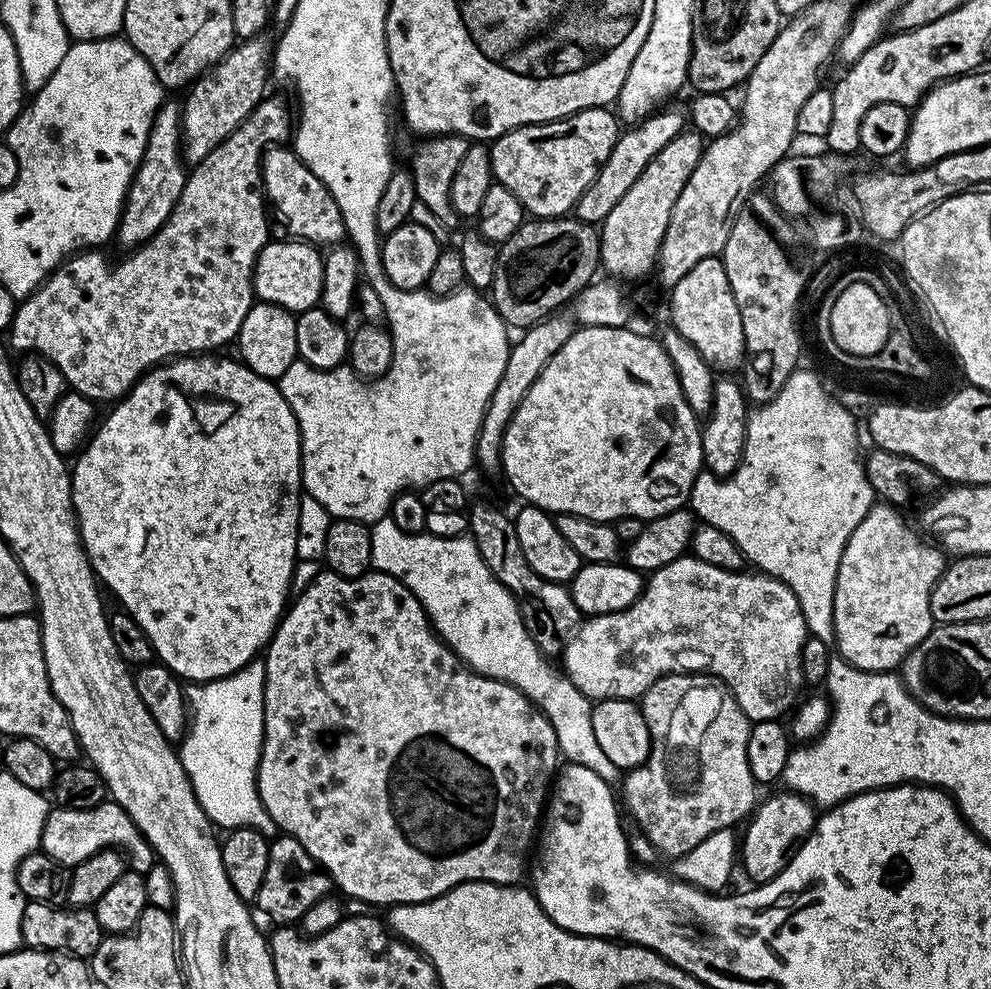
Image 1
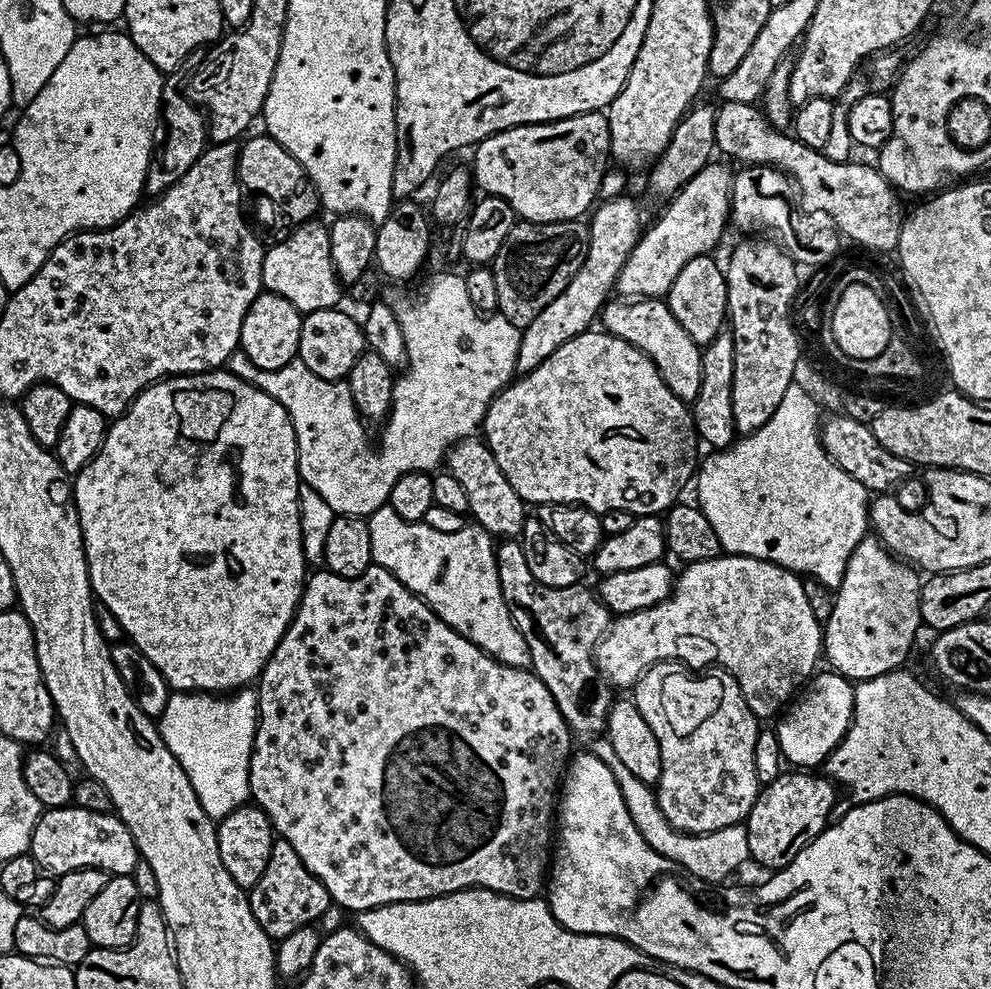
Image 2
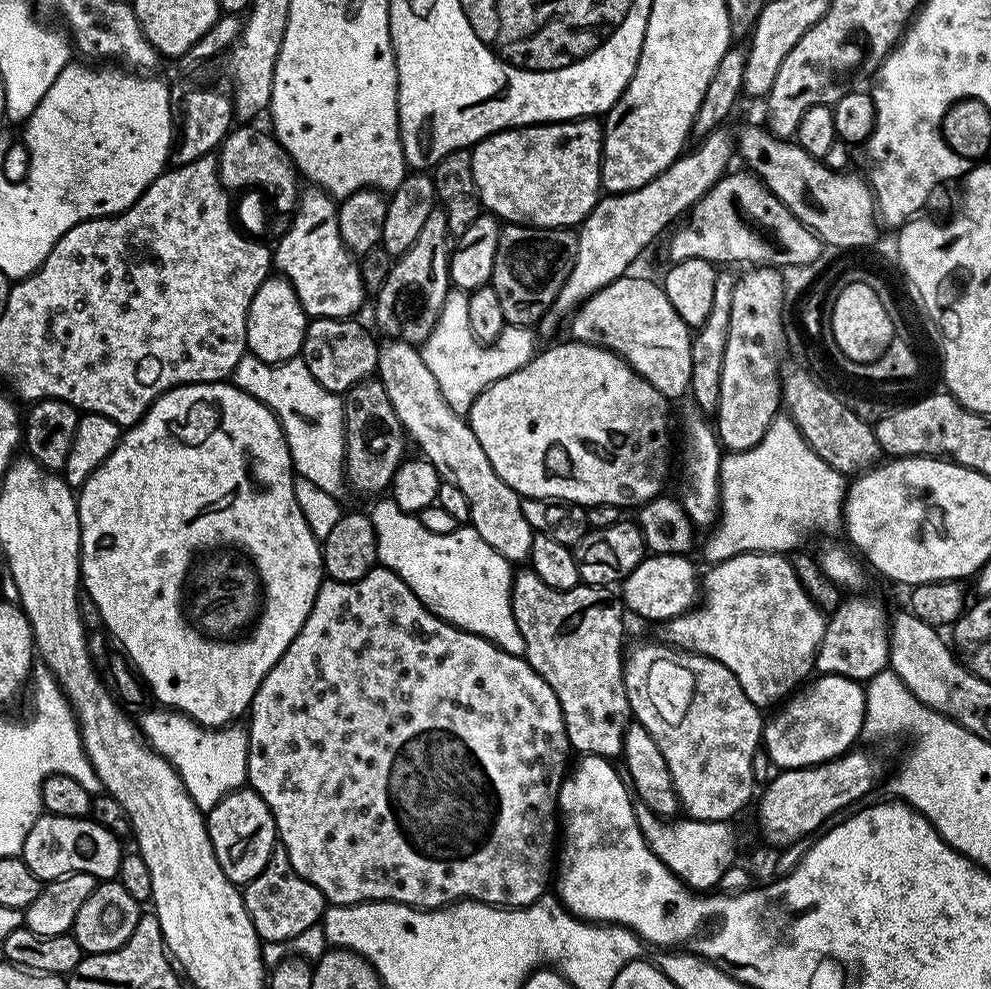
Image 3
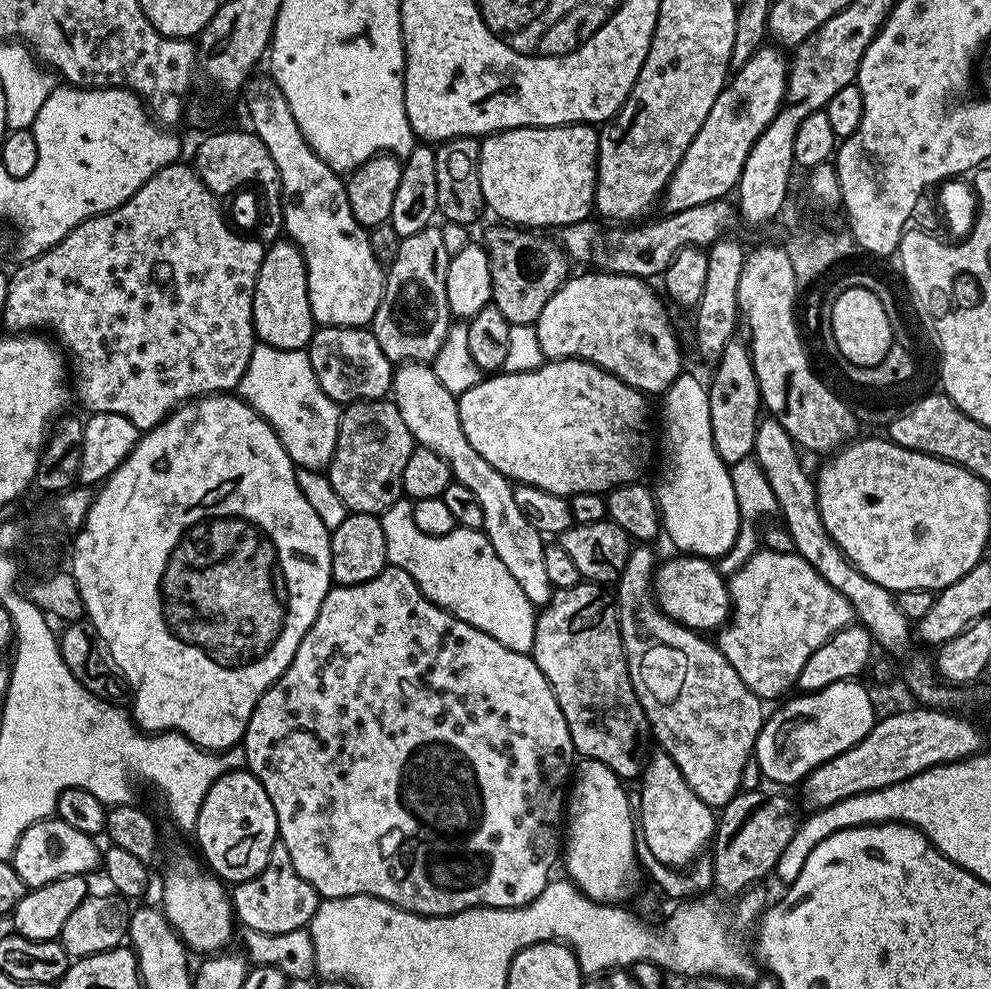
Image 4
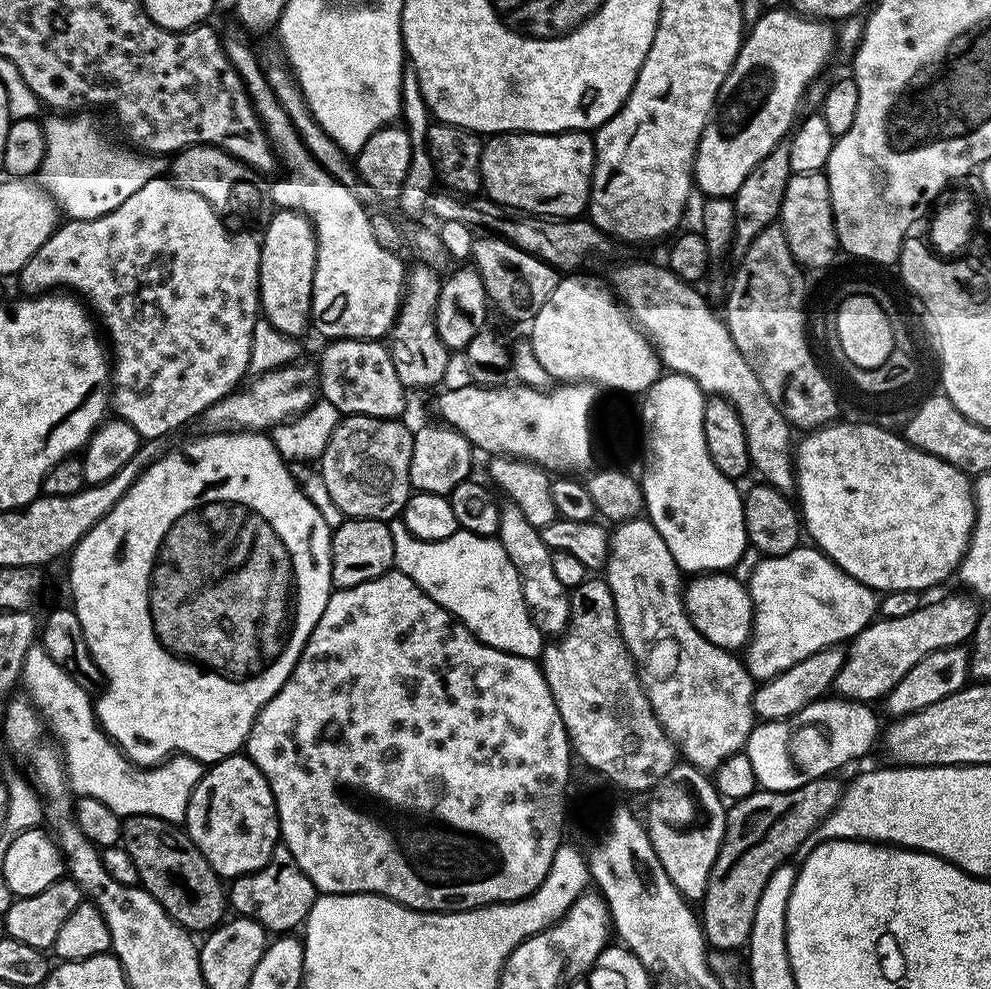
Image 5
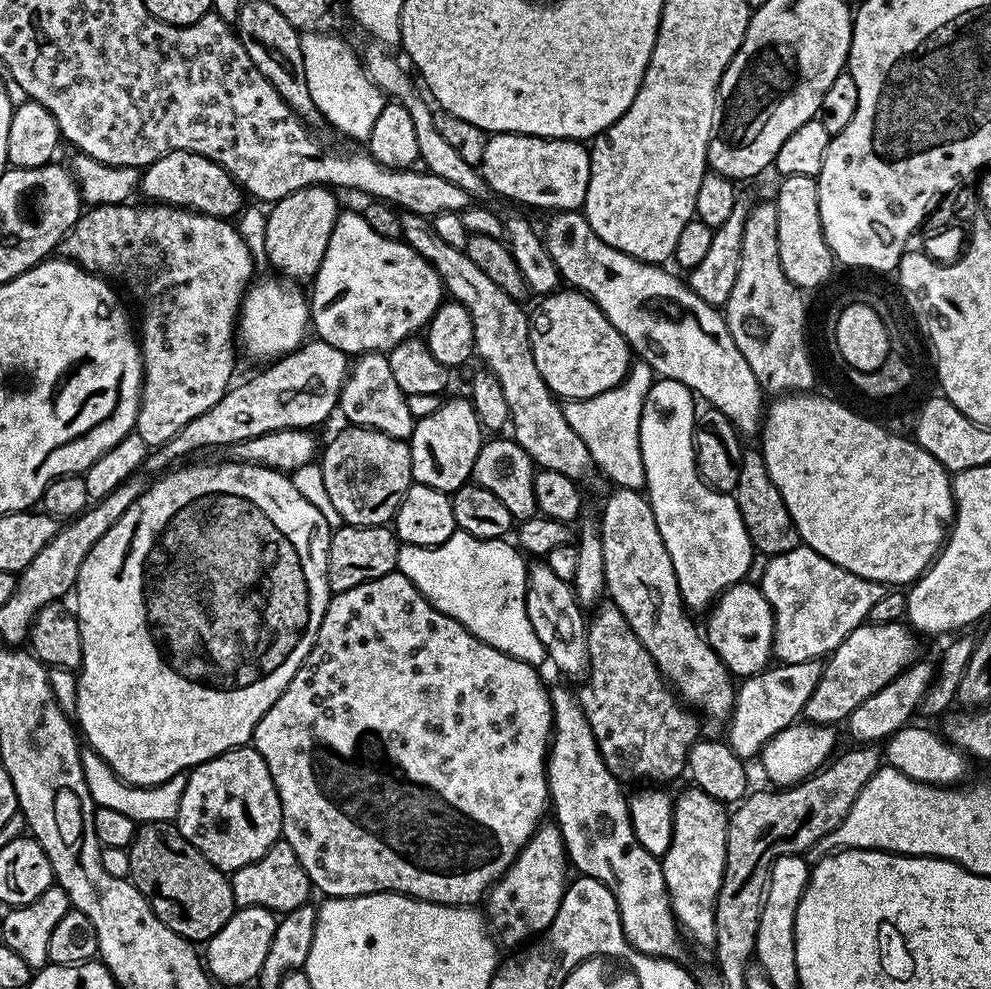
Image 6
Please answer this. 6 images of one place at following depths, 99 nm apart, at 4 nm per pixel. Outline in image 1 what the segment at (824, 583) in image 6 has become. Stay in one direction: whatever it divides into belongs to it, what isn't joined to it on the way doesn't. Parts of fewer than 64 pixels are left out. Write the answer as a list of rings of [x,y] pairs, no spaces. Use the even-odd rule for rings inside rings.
[[[685,554],[679,556],[674,562],[662,566],[658,571],[651,573],[647,577],[644,585],[644,591],[640,597],[626,610],[615,612],[614,614],[602,614],[601,616],[589,616],[581,623],[580,627],[572,633],[572,637],[564,645],[562,653],[562,671],[568,680],[589,700],[595,702],[598,700],[636,700],[643,697],[650,686],[662,676],[671,676],[677,672],[687,672],[689,674],[711,673],[717,677],[720,683],[725,684],[734,694],[740,709],[747,714],[749,721],[775,720],[783,717],[783,712],[788,707],[795,705],[796,691],[800,688],[800,659],[804,656],[804,639],[809,639],[810,633],[802,610],[798,606],[798,598],[790,586],[786,586],[781,580],[775,580],[772,576],[757,574],[752,570],[741,570],[731,572],[718,566],[710,566],[710,562],[702,562],[697,556]]]

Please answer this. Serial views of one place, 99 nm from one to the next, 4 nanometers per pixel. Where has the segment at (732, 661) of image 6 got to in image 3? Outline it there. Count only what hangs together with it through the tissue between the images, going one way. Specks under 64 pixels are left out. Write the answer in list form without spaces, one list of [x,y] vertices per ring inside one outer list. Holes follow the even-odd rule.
[[[645,555],[644,561],[622,582],[622,603],[629,613],[644,620],[667,622],[696,607],[702,595],[702,576],[687,555]]]

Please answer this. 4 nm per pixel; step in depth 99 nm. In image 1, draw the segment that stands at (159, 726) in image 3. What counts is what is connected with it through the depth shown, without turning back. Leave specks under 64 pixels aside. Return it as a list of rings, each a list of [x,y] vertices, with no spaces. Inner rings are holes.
[[[263,659],[251,660],[244,668],[220,680],[192,682],[187,685],[186,699],[190,709],[190,723],[178,748],[178,755],[192,783],[194,794],[217,829],[253,828],[271,837],[277,831],[275,822],[262,806],[256,789],[256,771],[260,748],[264,744],[264,687],[266,670]]]

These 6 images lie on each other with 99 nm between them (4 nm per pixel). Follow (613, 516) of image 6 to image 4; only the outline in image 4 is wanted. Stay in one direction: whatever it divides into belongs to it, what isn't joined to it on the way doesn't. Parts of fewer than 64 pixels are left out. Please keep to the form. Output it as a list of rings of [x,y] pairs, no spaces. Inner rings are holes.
[[[633,547],[614,588],[630,682],[638,694],[638,702],[642,702],[651,735],[656,735],[660,743],[657,745],[670,754],[674,766],[682,770],[682,778],[686,778],[690,790],[694,790],[694,794],[698,794],[698,798],[713,810],[722,810],[741,791],[743,767],[753,755],[756,739],[766,719],[765,705],[745,686],[742,678],[738,678],[738,670],[726,662],[713,641],[711,644],[701,633],[682,627],[661,612],[652,591],[652,577],[656,574],[658,559],[648,548],[651,547]]]

